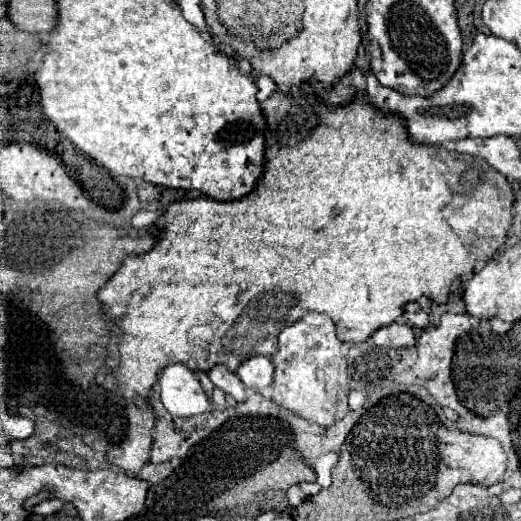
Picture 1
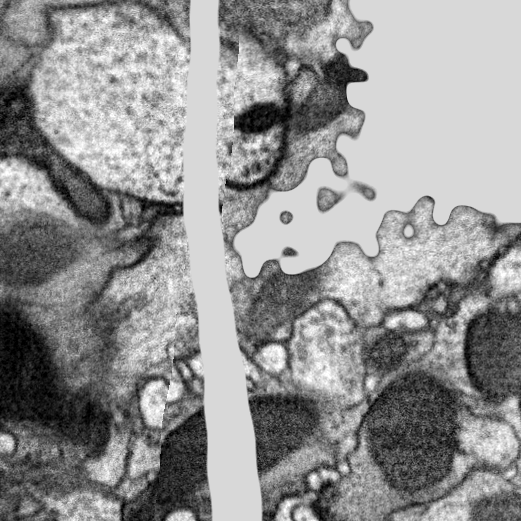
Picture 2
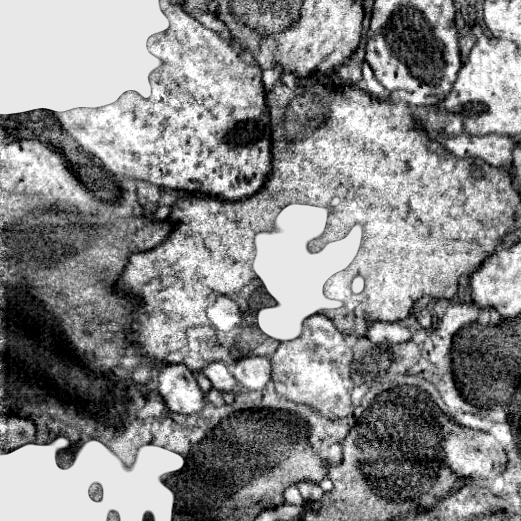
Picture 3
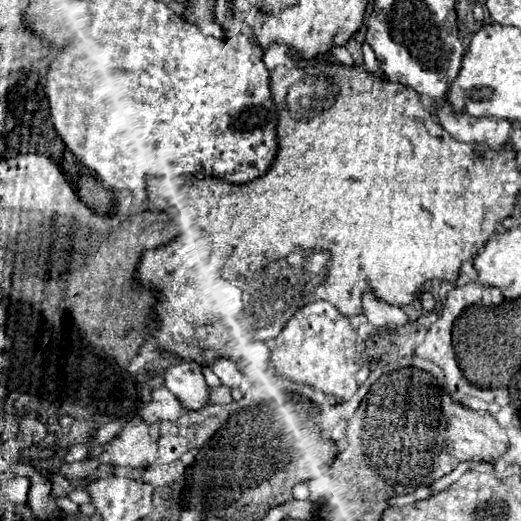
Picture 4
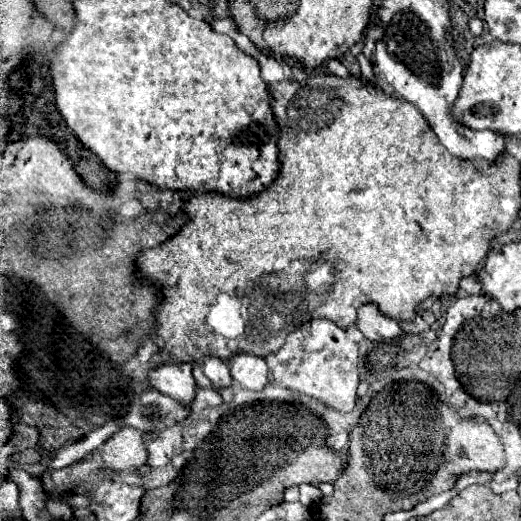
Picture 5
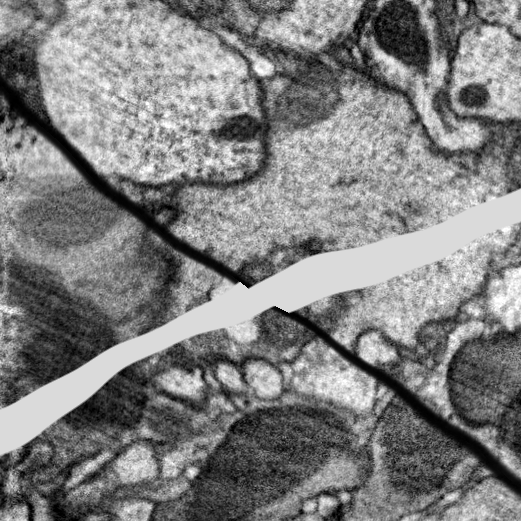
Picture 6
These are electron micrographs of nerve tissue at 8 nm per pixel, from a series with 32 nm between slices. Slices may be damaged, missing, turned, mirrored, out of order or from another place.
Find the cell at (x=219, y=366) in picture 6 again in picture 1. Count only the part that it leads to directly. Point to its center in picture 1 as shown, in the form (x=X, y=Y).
(x=223, y=379)

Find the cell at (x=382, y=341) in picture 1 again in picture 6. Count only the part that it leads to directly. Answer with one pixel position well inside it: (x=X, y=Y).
(x=373, y=349)

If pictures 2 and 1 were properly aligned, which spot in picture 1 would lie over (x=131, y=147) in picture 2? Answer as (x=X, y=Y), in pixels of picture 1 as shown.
(x=146, y=133)

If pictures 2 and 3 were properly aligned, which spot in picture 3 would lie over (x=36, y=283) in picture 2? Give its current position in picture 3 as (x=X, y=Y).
(x=47, y=269)

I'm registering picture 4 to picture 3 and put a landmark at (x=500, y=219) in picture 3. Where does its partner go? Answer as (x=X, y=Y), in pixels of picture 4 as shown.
(x=502, y=203)

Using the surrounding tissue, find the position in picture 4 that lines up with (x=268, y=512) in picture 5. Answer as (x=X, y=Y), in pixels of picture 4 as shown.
(x=277, y=510)

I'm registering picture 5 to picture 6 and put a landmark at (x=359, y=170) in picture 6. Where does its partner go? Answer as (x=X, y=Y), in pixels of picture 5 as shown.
(x=373, y=176)

